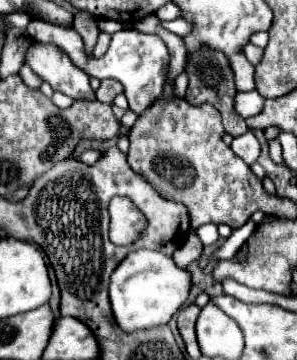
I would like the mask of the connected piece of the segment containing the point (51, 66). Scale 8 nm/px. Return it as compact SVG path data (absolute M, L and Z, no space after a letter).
M31 44L25 62L37 72L53 90L59 90L73 100L95 100L95 92L89 86L89 76L75 68L55 44Z

